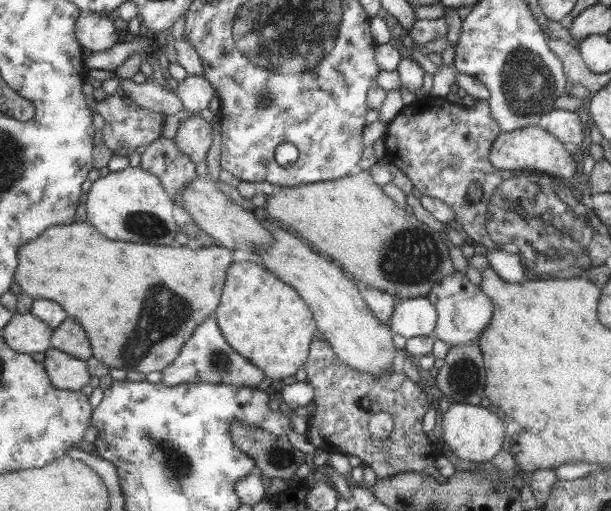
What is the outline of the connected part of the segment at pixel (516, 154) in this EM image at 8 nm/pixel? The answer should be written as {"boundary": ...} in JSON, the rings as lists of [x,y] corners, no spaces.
{"boundary":[[[538,125],[510,132],[501,131],[490,147],[489,161],[498,170],[536,170],[542,174],[559,178],[561,181],[563,179],[569,181],[569,177],[573,177],[575,173],[575,163],[571,155],[563,149],[561,141]]]}

